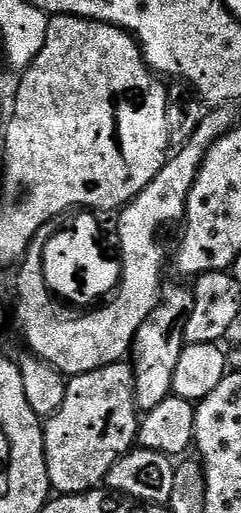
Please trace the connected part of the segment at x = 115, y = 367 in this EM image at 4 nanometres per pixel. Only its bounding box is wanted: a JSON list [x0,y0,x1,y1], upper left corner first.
[44,360,139,494]

